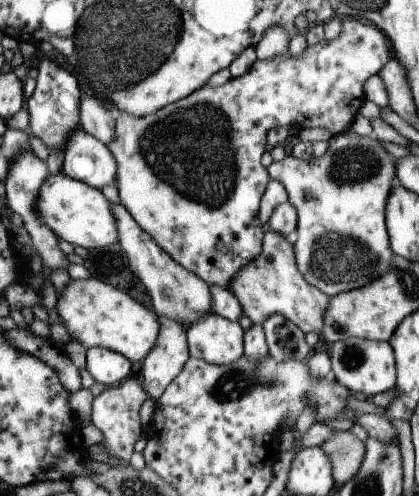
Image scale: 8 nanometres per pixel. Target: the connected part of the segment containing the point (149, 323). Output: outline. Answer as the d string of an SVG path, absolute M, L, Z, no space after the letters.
M89 277L69 279L58 296L57 310L71 338L87 350L100 347L125 355L129 361L141 361L153 349L159 331L157 314L132 299L126 291Z

